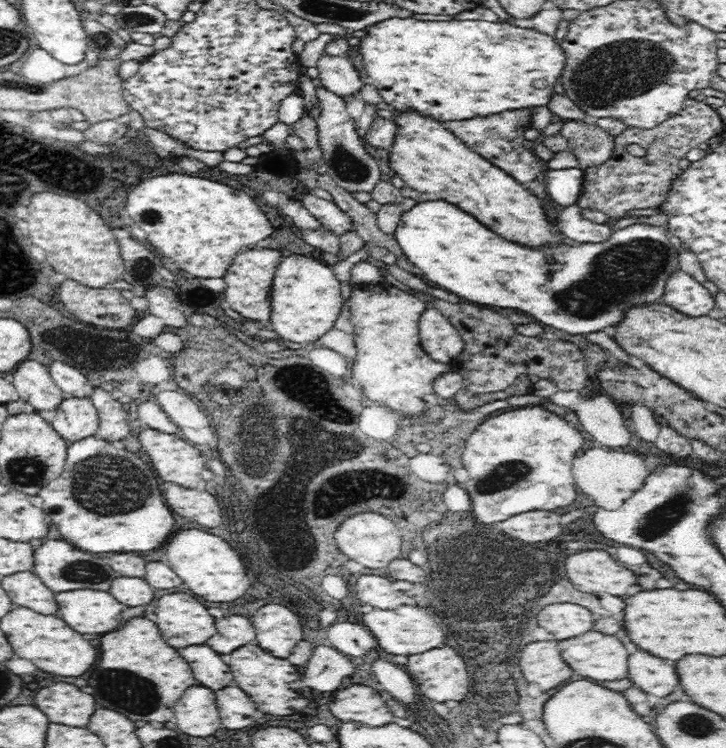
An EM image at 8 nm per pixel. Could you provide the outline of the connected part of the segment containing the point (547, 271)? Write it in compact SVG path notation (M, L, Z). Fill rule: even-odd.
M446 200L416 204L410 212L402 212L394 238L402 246L408 260L416 264L418 272L426 276L428 284L446 288L476 304L514 308L532 314L536 322L542 322L542 326L546 324L556 330L582 336L590 332L606 332L612 326L616 328L622 320L626 320L626 308L662 302L666 280L670 280L670 276L680 270L680 252L670 244L670 232L666 228L632 224L628 228L616 230L606 242L584 242L576 246L548 246L542 250L530 250L496 236L490 232L490 228L474 220L474 216Z

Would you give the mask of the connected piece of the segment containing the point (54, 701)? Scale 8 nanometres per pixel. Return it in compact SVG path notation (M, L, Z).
M56 682L48 688L38 690L36 708L42 710L50 722L84 728L94 714L94 698L80 692L72 684Z

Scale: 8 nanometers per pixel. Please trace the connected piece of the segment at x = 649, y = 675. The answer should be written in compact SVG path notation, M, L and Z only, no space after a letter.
M638 650L628 658L628 678L632 680L632 688L640 688L652 696L656 702L674 692L678 684L676 662L656 658L644 650Z

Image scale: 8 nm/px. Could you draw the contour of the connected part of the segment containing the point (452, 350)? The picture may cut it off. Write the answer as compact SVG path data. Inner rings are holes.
M432 306L422 312L418 326L422 348L432 360L452 364L464 352L466 346L458 328L454 328L454 324L450 324L448 318L444 318L442 312L434 310Z

